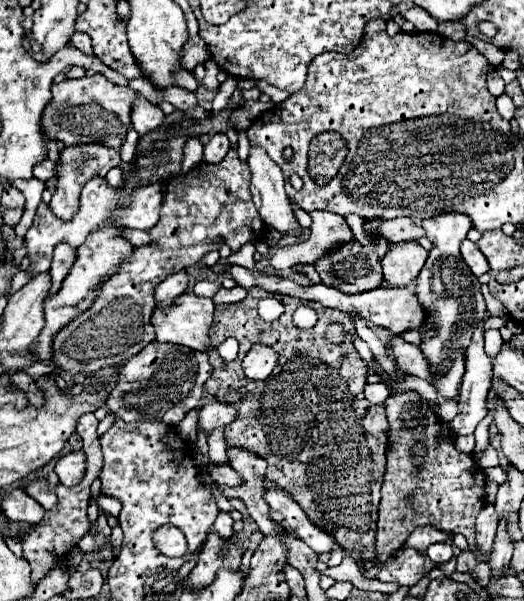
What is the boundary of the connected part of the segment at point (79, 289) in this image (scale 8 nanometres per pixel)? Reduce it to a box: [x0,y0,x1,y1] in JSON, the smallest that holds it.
[33,228,131,360]

